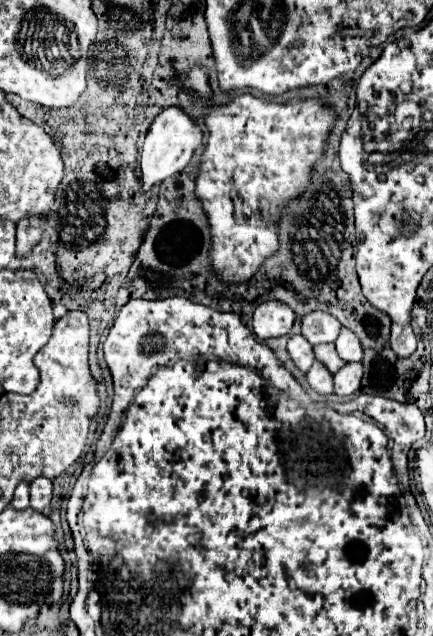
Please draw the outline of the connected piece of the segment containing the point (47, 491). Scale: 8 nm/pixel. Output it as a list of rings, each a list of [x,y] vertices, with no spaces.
[[[36,478],[30,484],[30,506],[38,512],[44,512],[52,500],[52,482],[48,478]]]

